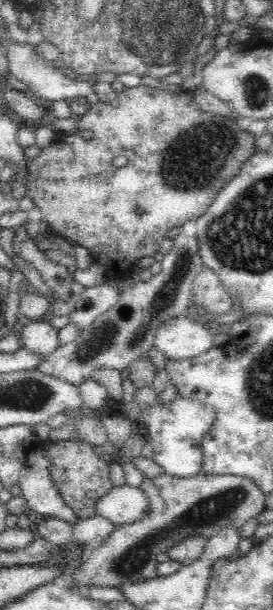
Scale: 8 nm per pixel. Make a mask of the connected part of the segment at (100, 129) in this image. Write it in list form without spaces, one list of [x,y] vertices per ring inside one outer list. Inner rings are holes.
[[[137,85],[135,87],[124,86],[122,92],[116,94],[115,104],[99,101],[80,111],[75,132],[71,134],[58,132],[49,147],[41,149],[37,156],[29,159],[25,164],[25,181],[23,183],[26,194],[40,209],[43,225],[48,226],[53,233],[67,242],[71,241],[87,248],[93,258],[97,256],[97,260],[101,264],[105,264],[107,276],[111,276],[115,281],[123,281],[124,277],[132,272],[132,267],[137,265],[143,256],[153,257],[155,252],[160,250],[160,241],[166,237],[171,228],[182,226],[186,220],[195,220],[198,216],[201,216],[215,200],[217,193],[224,187],[224,184],[227,184],[233,176],[237,176],[237,173],[241,170],[241,165],[257,152],[256,136],[253,133],[250,133],[247,129],[241,129],[235,117],[203,112],[198,106],[199,101],[195,100],[192,95],[192,90],[171,92],[151,88],[151,86]]]

